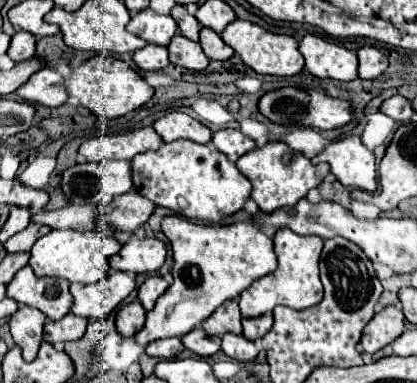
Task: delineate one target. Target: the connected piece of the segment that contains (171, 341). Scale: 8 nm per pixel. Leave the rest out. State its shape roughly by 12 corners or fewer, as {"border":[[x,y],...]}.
{"border":[[179,337],[157,339],[145,347],[149,357],[173,359],[183,351]]}

